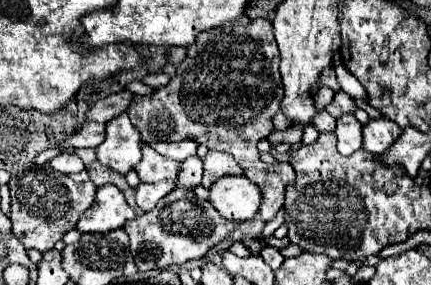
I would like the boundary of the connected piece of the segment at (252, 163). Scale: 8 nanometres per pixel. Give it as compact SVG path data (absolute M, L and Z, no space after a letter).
M251 19L199 33L195 43L187 45L187 57L177 65L175 77L153 95L135 95L127 111L147 145L193 139L207 149L231 153L243 175L263 189L259 219L267 223L283 207L285 185L295 179L295 171L287 163L261 163L257 151L257 143L273 131L271 119L279 111L281 97L283 83L273 25L267 19Z

